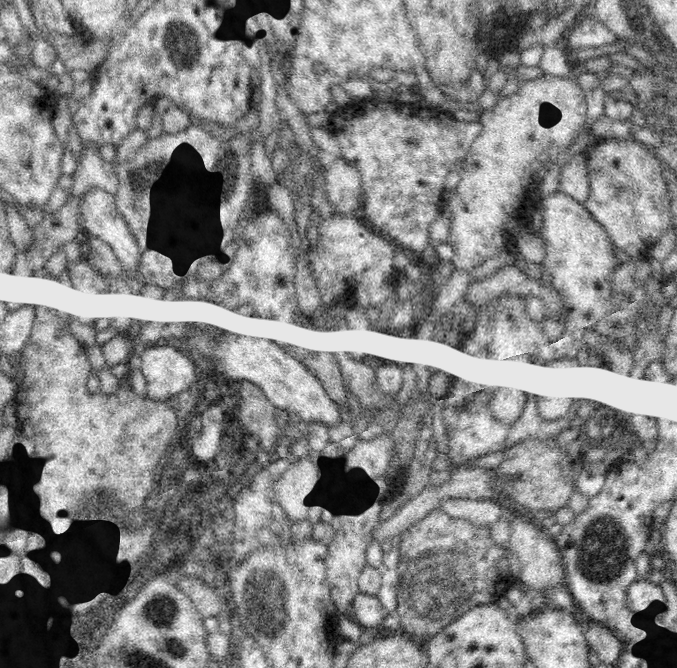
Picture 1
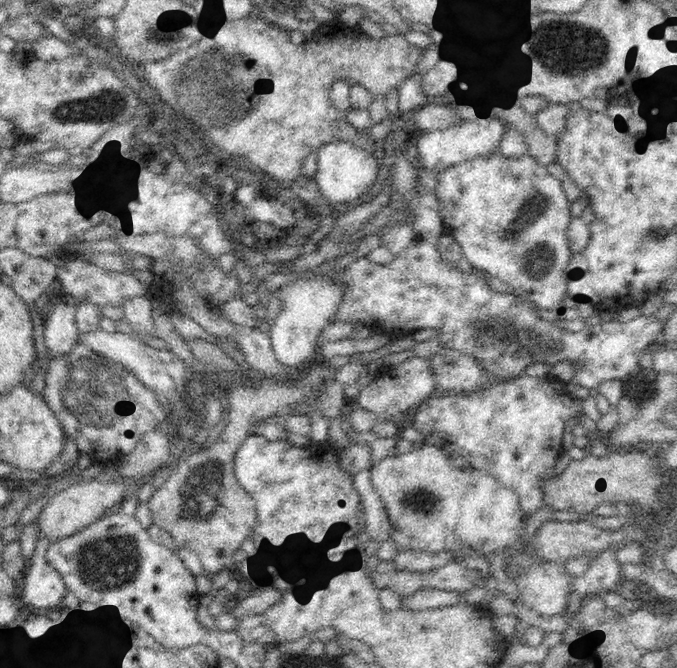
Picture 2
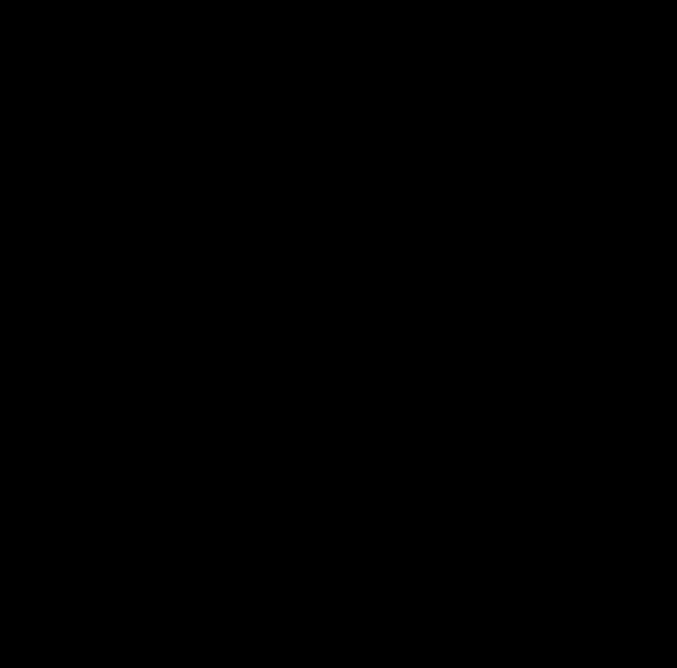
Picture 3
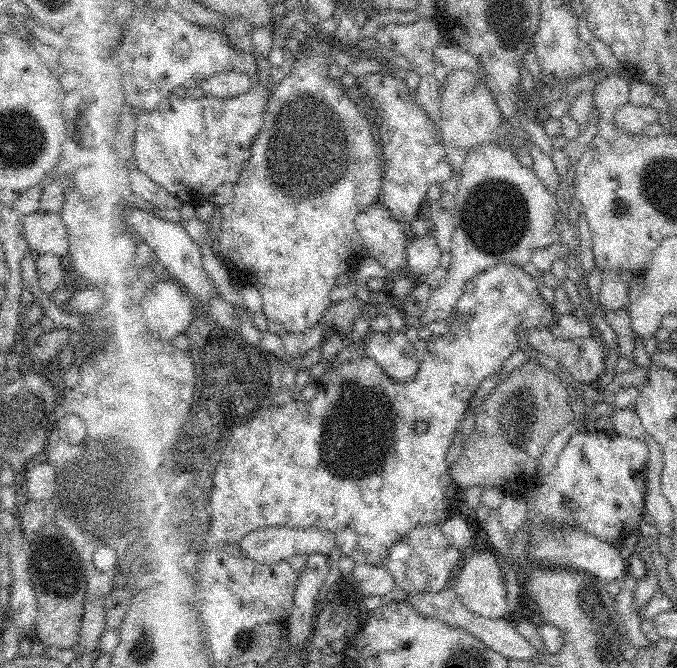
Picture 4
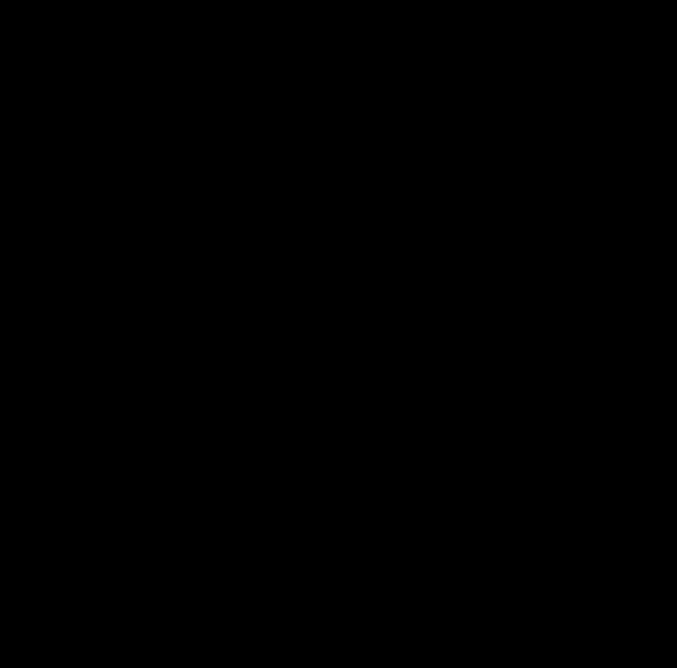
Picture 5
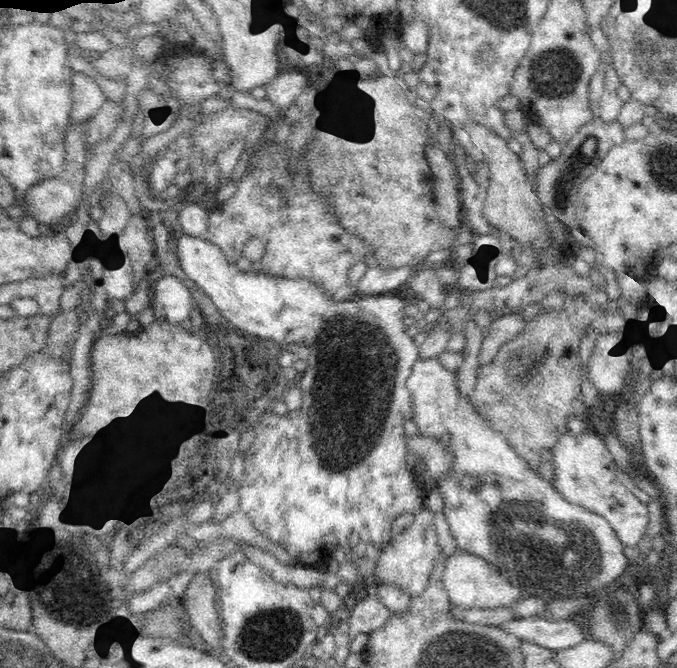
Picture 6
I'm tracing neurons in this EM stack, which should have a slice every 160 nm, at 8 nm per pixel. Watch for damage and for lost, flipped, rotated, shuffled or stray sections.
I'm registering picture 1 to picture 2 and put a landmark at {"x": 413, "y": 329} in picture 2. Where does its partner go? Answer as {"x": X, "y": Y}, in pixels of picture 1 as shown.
{"x": 310, "y": 266}

